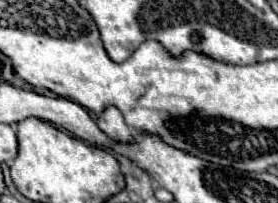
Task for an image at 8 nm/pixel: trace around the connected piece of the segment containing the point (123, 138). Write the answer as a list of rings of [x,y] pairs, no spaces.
[[[107,106],[99,116],[97,116],[97,126],[113,140],[119,142],[131,142],[135,138],[133,130],[125,124],[123,114],[115,106]]]

